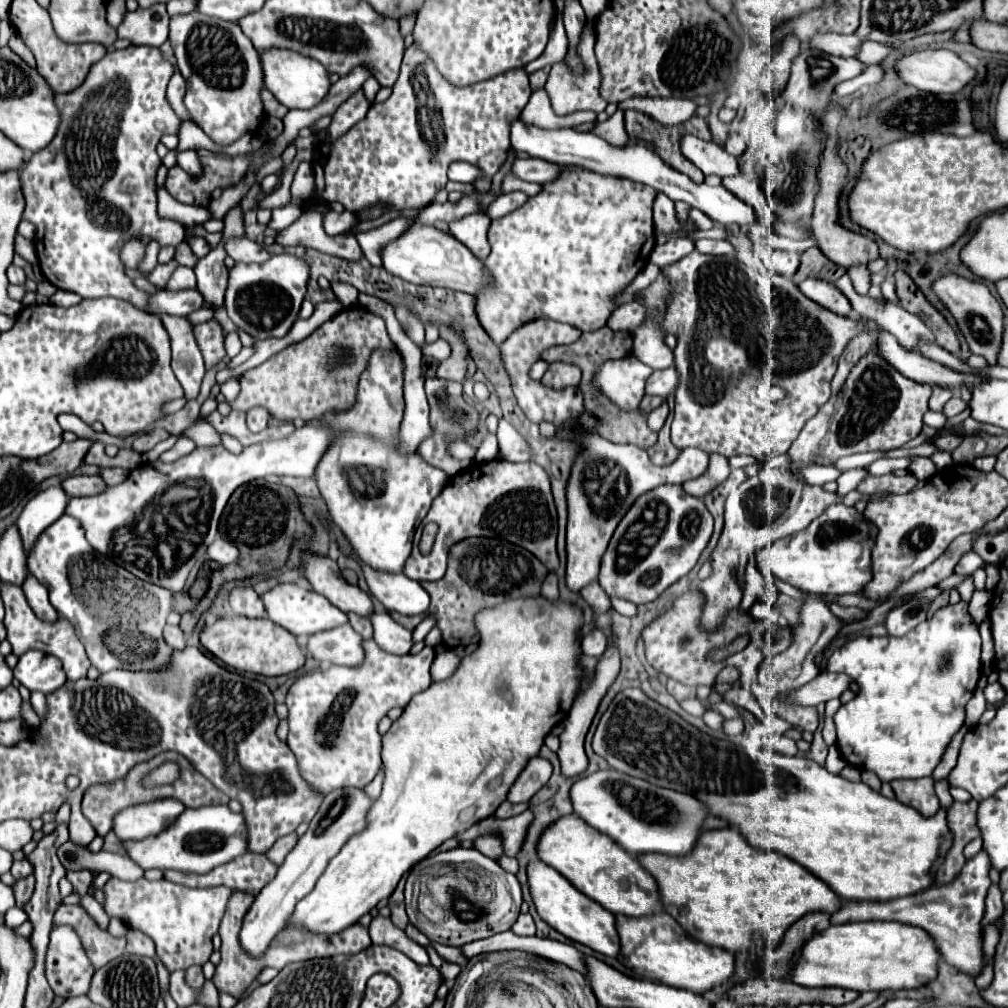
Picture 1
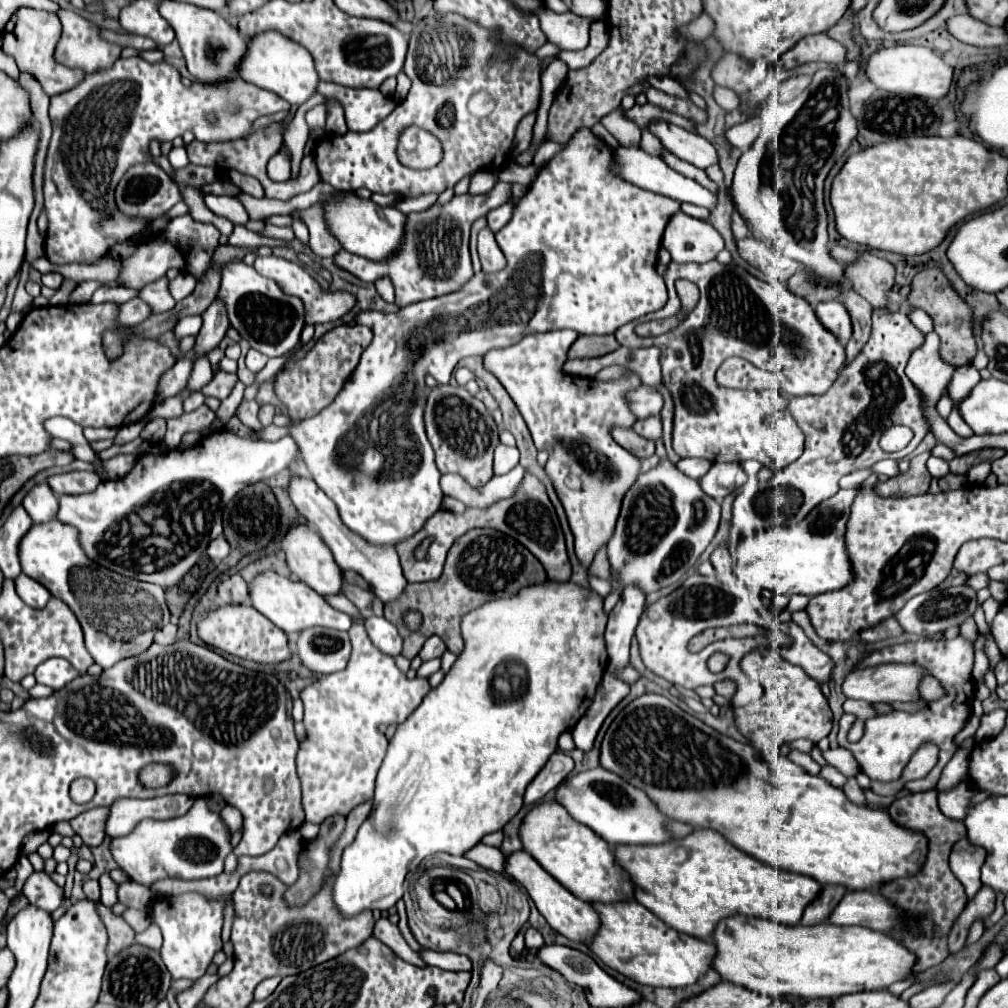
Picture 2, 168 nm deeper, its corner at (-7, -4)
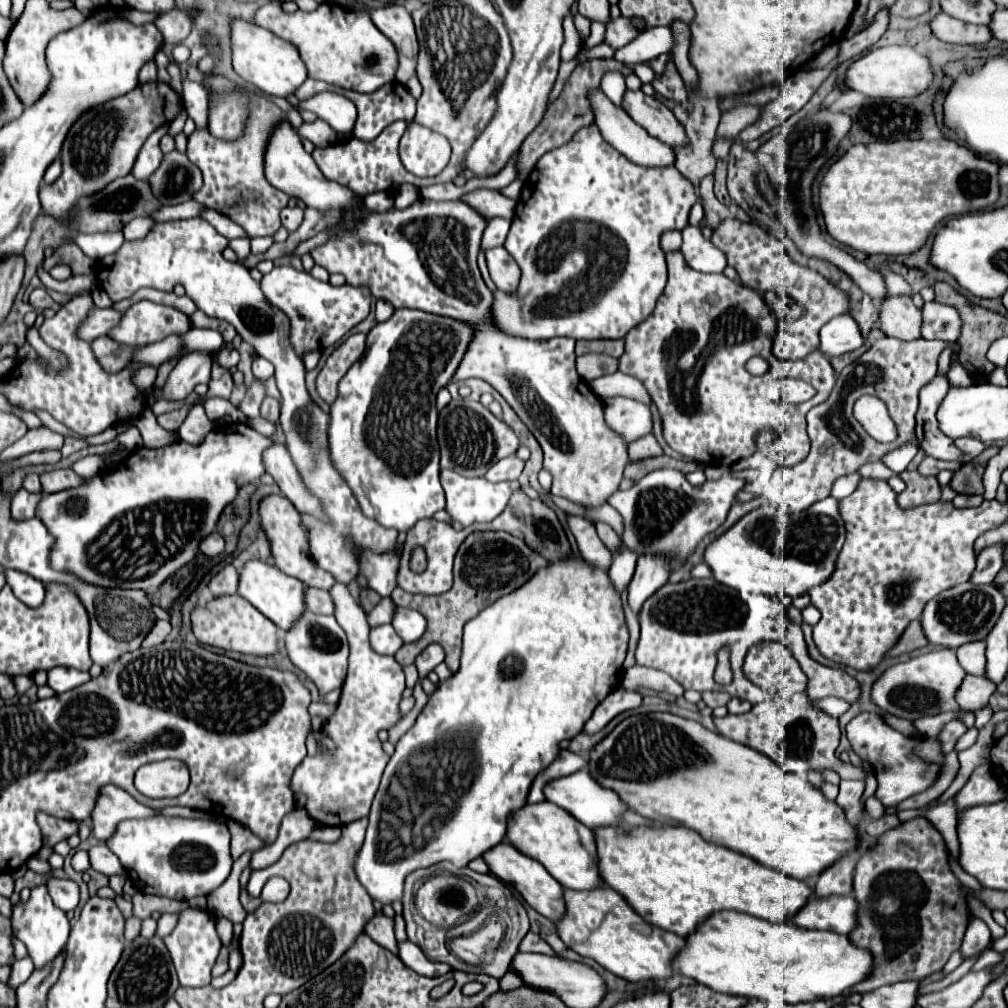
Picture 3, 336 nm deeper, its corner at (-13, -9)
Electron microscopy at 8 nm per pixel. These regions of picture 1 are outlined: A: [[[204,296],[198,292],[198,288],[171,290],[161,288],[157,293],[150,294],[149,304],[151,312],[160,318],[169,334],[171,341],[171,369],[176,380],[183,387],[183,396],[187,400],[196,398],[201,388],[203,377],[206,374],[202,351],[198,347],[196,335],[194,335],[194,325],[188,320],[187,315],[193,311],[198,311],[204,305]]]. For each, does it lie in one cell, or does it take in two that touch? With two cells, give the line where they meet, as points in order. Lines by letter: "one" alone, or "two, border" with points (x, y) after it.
A: two, border (156, 315), (158, 313), (166, 313), (186, 316)

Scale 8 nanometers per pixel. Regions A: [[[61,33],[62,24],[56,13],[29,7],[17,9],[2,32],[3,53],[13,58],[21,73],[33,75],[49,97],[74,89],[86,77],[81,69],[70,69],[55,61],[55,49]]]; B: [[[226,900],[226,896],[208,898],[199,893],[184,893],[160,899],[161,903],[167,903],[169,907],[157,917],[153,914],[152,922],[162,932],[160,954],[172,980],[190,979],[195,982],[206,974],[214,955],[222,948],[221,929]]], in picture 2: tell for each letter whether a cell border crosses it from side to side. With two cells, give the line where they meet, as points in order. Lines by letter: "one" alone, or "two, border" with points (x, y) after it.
A: one
B: one

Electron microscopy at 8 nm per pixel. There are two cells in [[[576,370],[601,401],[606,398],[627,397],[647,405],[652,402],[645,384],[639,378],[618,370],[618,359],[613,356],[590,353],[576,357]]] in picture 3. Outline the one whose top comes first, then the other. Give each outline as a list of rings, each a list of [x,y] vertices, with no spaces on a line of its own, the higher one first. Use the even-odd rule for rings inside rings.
[[[584,354],[576,357],[576,370],[587,383],[600,376],[613,374],[618,369],[618,359],[607,354]]]
[[[618,369],[613,374],[600,376],[588,384],[601,398],[601,401],[606,400],[606,398],[627,397],[647,405],[652,402],[651,395],[639,378],[624,374]]]

